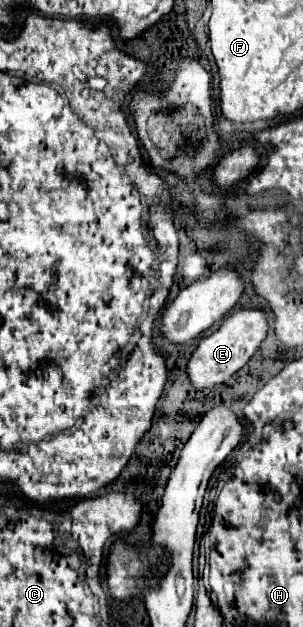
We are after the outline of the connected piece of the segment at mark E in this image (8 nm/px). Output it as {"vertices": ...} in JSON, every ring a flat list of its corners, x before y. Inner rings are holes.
{"vertices":[[239,310,233,316,229,316,217,332,203,338,197,346,197,350,187,360,187,376,191,380,191,386,195,390,207,390,213,386,219,386,227,382,237,370,241,370,249,358,255,354,257,346,267,336,267,318,261,310]]}

